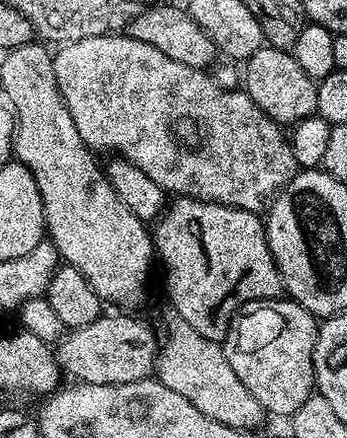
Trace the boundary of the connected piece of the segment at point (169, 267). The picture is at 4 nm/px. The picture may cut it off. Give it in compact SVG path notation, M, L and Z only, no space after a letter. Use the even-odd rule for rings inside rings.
M181 196L168 203L154 225L153 243L158 263L163 263L163 272L167 275L170 307L185 318L197 334L205 334L210 340L226 340L231 320L243 305L254 300L278 300L284 295L283 279L269 250L265 220L258 212Z

